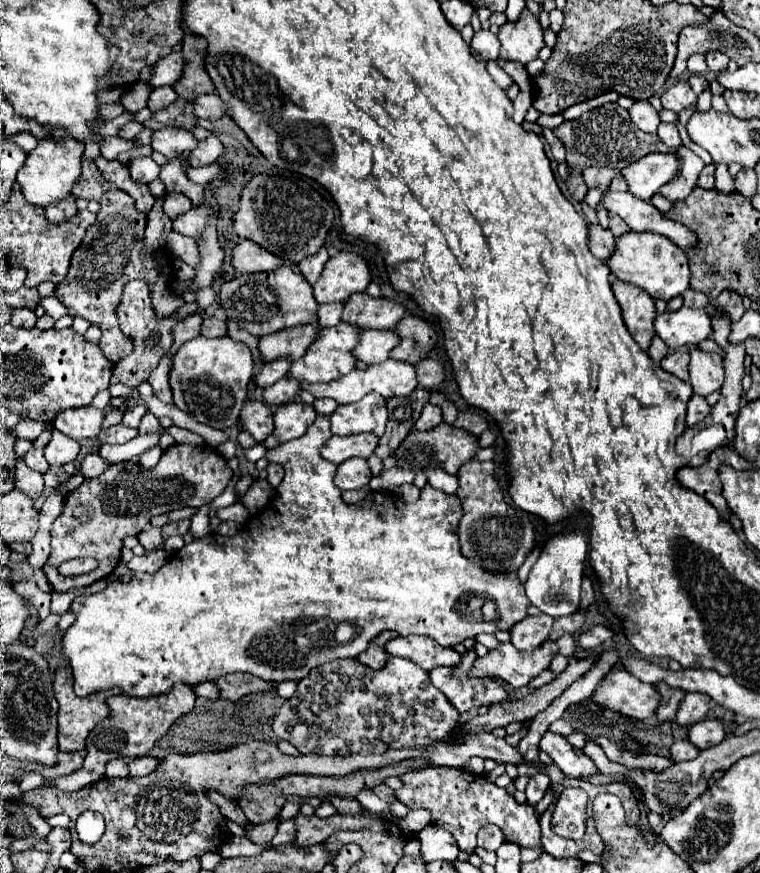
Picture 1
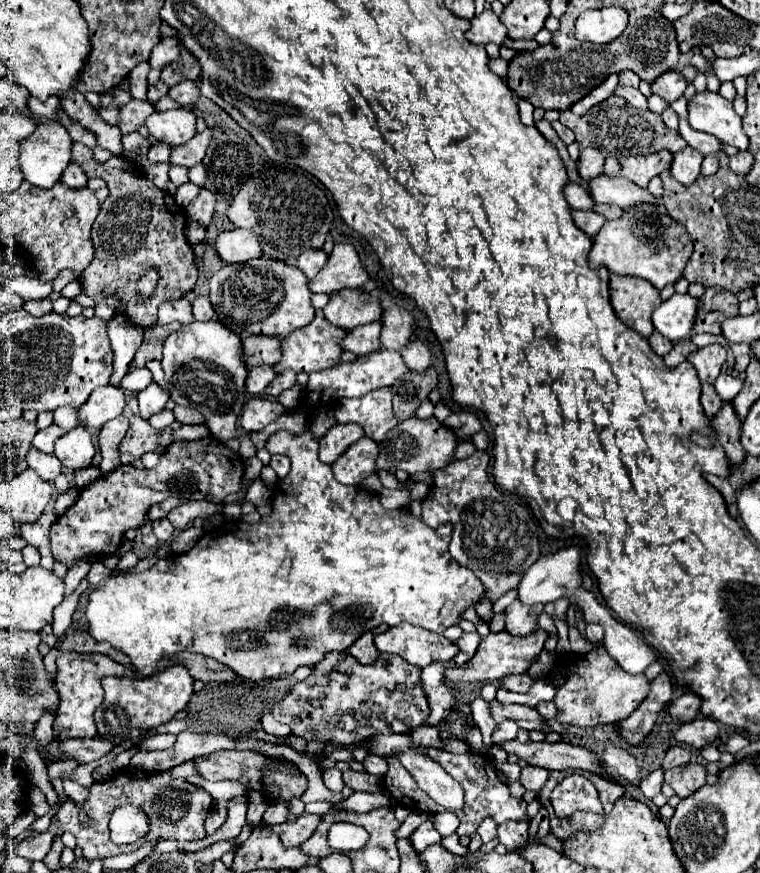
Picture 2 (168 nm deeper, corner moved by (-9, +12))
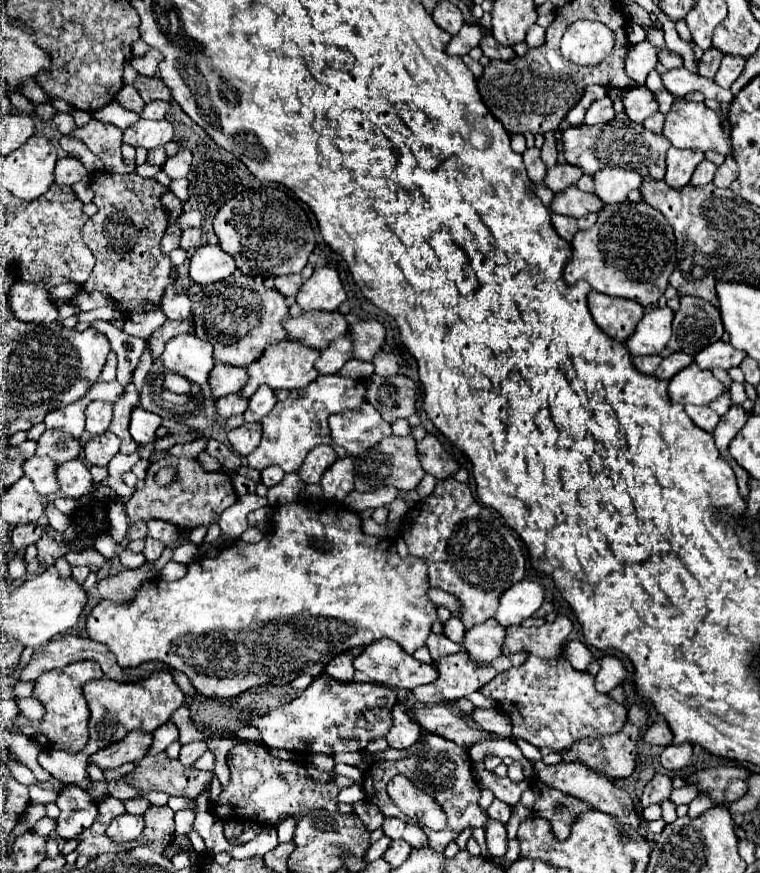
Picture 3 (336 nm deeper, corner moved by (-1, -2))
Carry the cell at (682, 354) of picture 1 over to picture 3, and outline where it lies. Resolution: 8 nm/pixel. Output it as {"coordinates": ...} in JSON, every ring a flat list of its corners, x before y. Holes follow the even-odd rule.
{"coordinates":[[673,352,667,358,663,358,663,362,659,364,659,368,655,370,655,376,659,380,669,380,673,378,679,370,683,370,685,366,689,366,693,362,693,356,683,354,683,352]]}

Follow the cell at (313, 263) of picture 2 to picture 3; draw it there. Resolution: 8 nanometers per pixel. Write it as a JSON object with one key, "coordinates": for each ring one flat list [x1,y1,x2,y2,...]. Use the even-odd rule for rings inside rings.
{"coordinates":[[291,274,291,276,281,276,281,278,275,278,275,288,281,290,281,294,285,294,287,298,293,298,299,288,303,284,303,278,299,274]]}

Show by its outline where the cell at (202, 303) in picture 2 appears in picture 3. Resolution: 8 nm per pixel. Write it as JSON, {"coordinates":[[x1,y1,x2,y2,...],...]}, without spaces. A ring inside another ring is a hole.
{"coordinates":[[177,294,177,296,165,296,161,298,161,306,159,306,169,320,187,320,191,318,191,300,185,294]]}

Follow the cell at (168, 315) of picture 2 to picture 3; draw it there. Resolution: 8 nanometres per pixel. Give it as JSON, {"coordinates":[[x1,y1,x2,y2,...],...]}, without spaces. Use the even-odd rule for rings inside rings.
{"coordinates":[[151,310,151,312,145,312,145,314,135,314,135,318,127,318,125,320,123,332,147,340,157,328,161,328,161,324,165,320,167,320,167,316,161,314,161,310]]}

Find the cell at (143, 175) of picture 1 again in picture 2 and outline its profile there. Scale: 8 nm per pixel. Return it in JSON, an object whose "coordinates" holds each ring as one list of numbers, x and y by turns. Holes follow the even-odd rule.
{"coordinates":[[155,142,149,148,149,160,151,162,169,162,169,154,171,154,171,146,165,142]]}

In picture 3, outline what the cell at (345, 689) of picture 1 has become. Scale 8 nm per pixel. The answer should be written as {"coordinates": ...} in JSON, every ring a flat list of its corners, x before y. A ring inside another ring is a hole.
{"coordinates":[[325,674,313,678,307,690,289,704,275,708,255,720,253,726,261,730,263,742,269,748,315,752,315,754,339,754,361,752,371,740,385,738,393,726,391,710,397,704,397,692,393,688,373,682,339,682]]}

